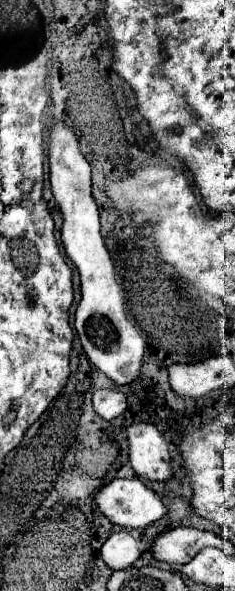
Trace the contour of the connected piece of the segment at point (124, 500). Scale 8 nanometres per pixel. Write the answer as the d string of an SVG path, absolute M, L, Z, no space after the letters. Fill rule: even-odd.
M113 479L99 489L95 503L111 523L127 529L145 529L167 511L161 499L139 479Z

